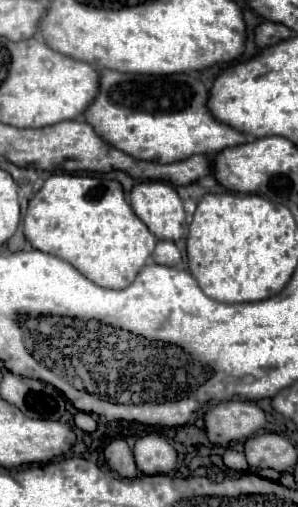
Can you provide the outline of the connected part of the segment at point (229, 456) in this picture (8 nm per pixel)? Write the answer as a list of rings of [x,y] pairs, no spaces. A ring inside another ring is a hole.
[[[227,450],[223,454],[223,464],[231,470],[237,470],[237,472],[245,472],[249,466],[247,466],[247,460],[245,460],[245,454],[243,452],[235,452],[235,450]]]

